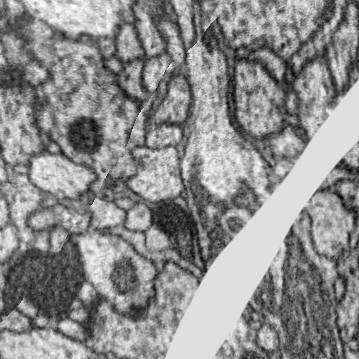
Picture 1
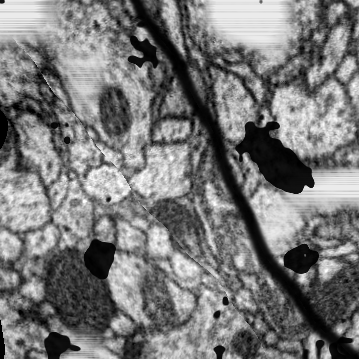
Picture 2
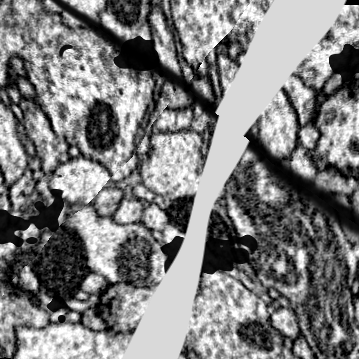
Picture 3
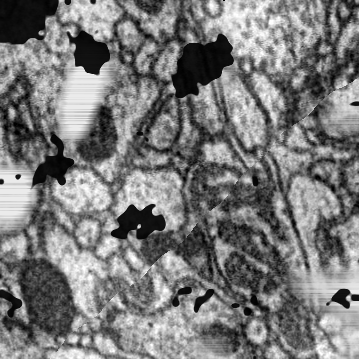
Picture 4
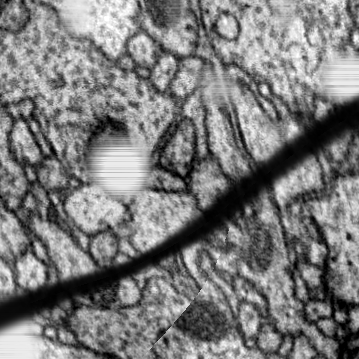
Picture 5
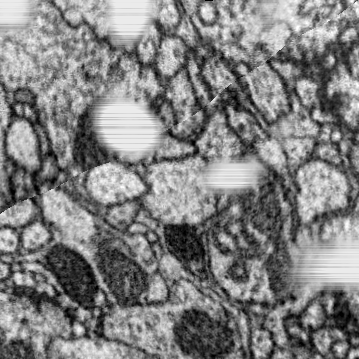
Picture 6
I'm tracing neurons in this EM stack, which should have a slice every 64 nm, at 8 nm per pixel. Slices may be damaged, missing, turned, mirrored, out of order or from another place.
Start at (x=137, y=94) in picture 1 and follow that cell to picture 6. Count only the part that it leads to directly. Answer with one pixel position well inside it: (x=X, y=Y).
(x=151, y=37)

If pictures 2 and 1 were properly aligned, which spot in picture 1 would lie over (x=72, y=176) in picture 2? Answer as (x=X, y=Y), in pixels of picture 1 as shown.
(x=18, y=171)

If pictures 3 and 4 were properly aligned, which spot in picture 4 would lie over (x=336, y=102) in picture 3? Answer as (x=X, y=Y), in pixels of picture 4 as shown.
(x=304, y=100)

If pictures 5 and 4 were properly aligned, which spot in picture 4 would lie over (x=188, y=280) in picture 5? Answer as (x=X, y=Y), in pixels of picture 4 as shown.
(x=218, y=279)

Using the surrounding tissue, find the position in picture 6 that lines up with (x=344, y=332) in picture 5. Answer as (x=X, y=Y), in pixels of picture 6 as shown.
(x=357, y=355)

